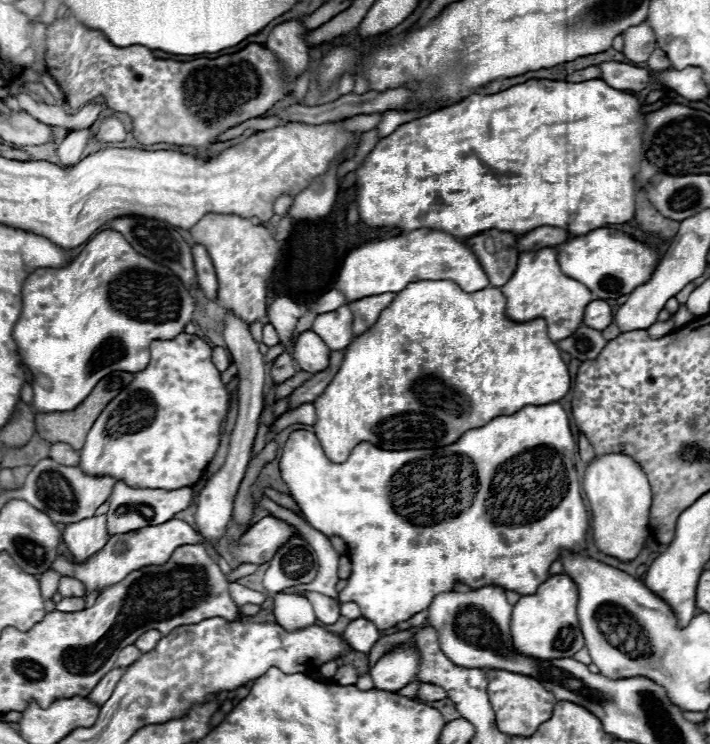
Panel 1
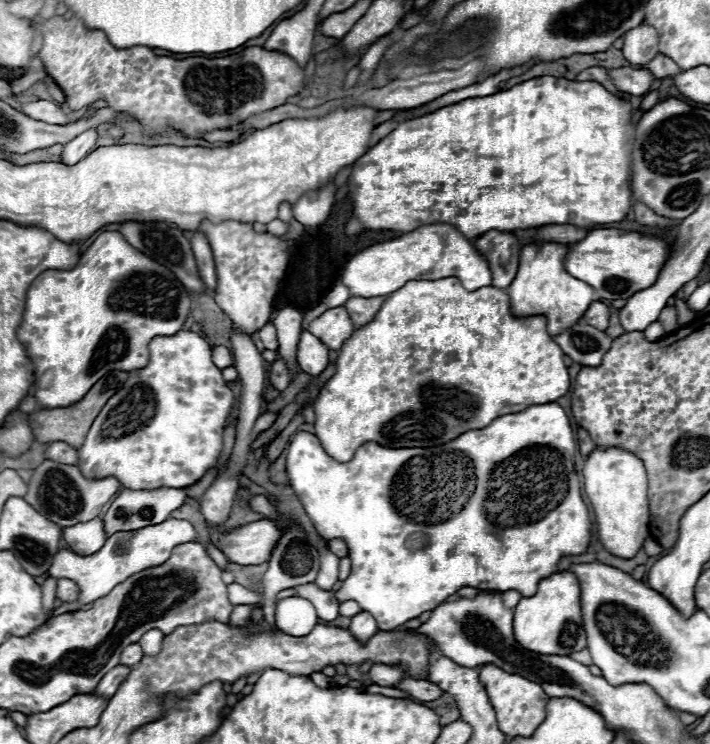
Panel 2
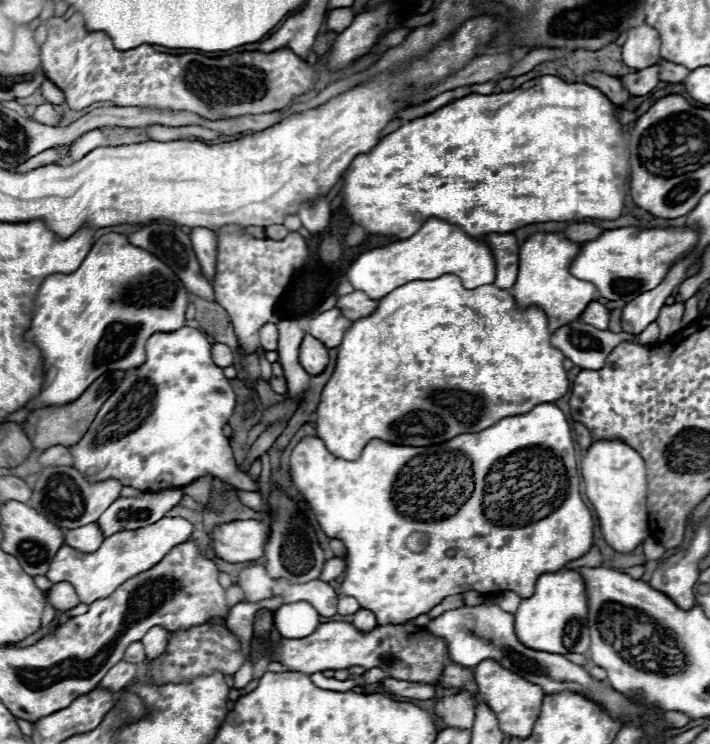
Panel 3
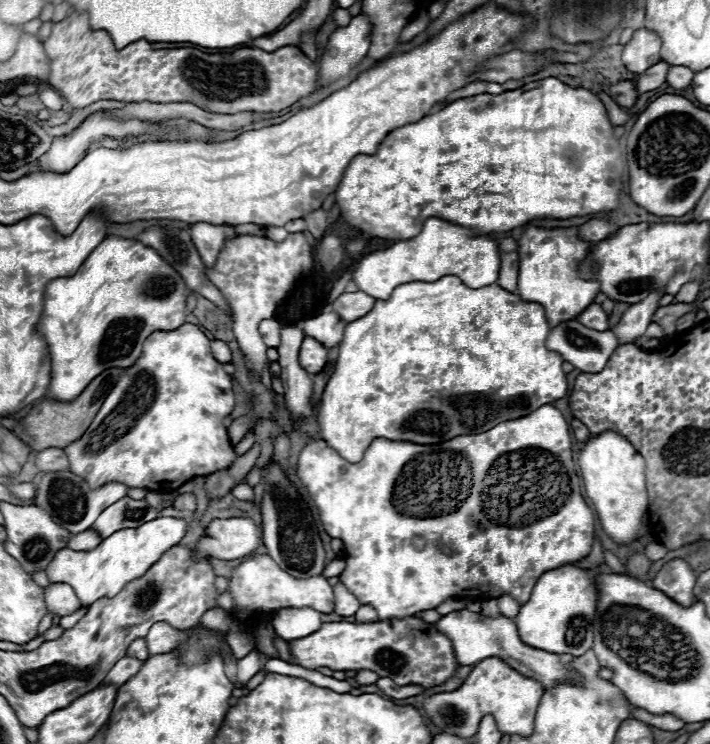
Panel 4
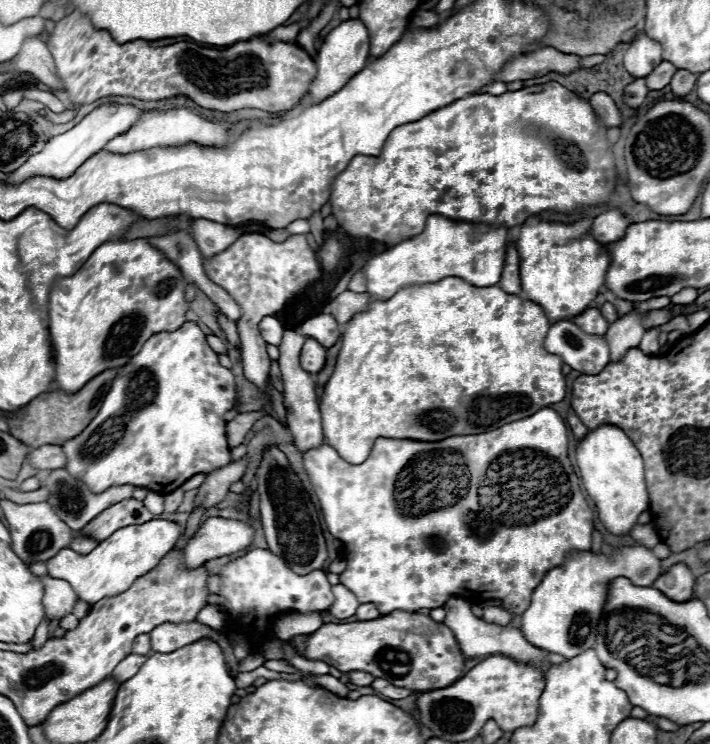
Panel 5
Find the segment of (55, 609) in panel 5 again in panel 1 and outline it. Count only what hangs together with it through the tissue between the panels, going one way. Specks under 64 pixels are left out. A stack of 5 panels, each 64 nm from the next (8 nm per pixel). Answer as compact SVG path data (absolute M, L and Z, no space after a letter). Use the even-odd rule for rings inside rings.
M62 576L62 578L60 578L58 592L60 592L64 598L76 598L76 596L84 596L82 582L80 582L80 580L74 580L74 578L68 578L68 576Z

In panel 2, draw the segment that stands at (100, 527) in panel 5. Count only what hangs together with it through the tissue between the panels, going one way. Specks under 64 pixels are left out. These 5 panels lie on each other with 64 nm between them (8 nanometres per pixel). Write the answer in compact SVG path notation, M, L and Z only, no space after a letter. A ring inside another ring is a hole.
M158 488L158 490L122 490L118 496L112 500L108 512L102 516L104 520L104 532L108 536L116 532L128 532L128 530L138 530L144 526L160 524L162 520L170 518L170 514L180 508L186 500L186 490L184 488Z

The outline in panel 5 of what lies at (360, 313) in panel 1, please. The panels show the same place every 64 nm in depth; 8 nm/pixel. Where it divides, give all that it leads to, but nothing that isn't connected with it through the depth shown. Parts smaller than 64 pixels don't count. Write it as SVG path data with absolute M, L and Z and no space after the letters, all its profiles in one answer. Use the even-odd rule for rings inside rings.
M346 290L326 306L326 312L332 314L338 324L346 324L354 314L364 312L370 306L370 302L372 300L364 292L356 294L356 292Z

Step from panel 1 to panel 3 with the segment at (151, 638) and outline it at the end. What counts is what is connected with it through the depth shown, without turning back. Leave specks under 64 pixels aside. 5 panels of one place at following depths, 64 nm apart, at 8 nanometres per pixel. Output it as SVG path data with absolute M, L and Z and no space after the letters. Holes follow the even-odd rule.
M152 626L146 632L146 636L140 642L144 644L144 650L146 650L148 660L158 658L166 650L166 646L170 642L170 636L172 636L172 632L166 630L166 628L162 628L162 626Z

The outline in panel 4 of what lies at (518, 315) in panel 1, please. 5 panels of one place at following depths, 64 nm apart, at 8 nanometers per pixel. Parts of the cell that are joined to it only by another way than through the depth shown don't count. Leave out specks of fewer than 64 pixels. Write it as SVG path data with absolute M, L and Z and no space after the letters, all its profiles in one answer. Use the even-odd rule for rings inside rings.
M528 226L518 240L520 252L520 276L516 294L524 302L542 304L546 318L554 328L560 322L574 320L584 312L600 292L600 282L596 278L580 278L580 264L588 258L592 242L578 238L578 228L540 228Z

